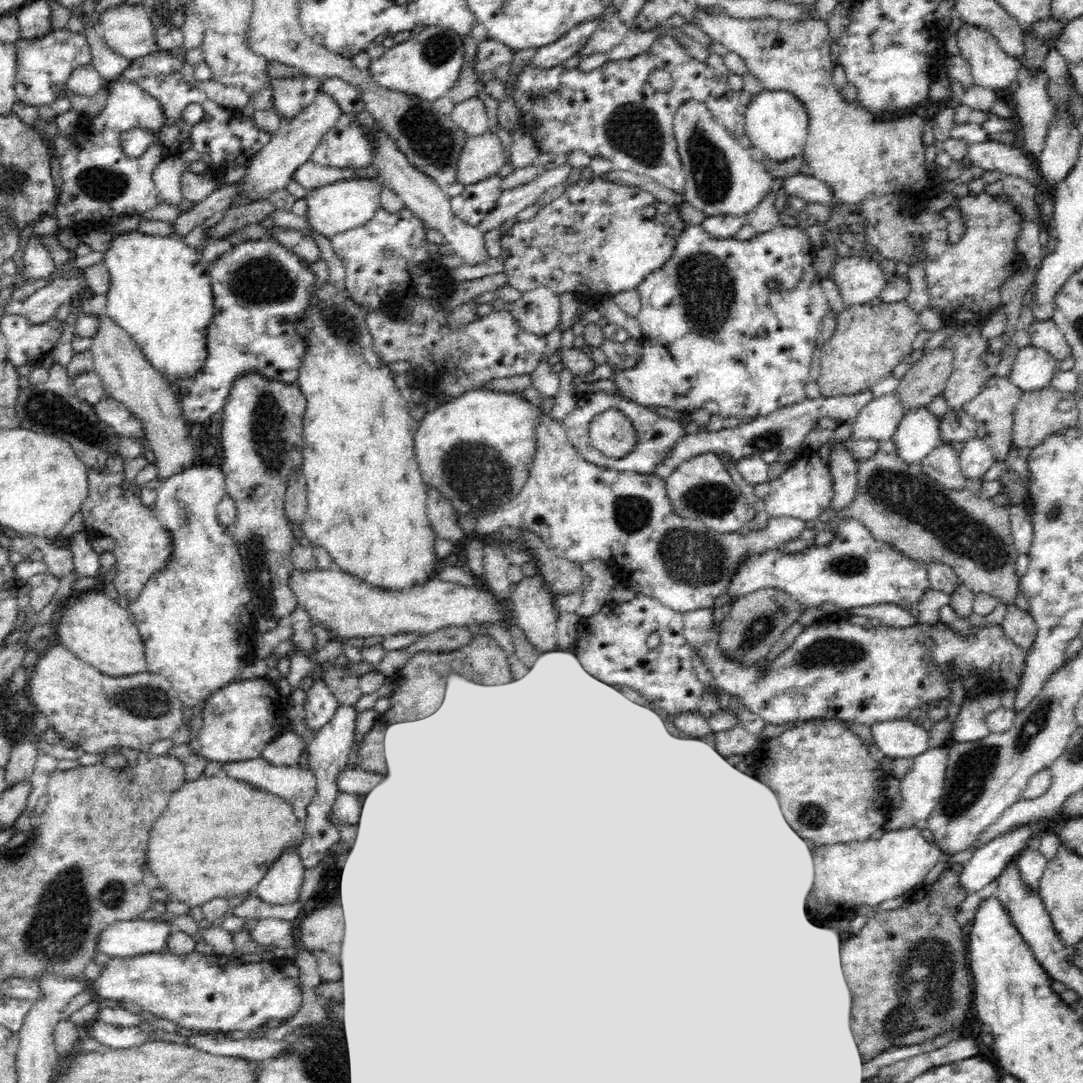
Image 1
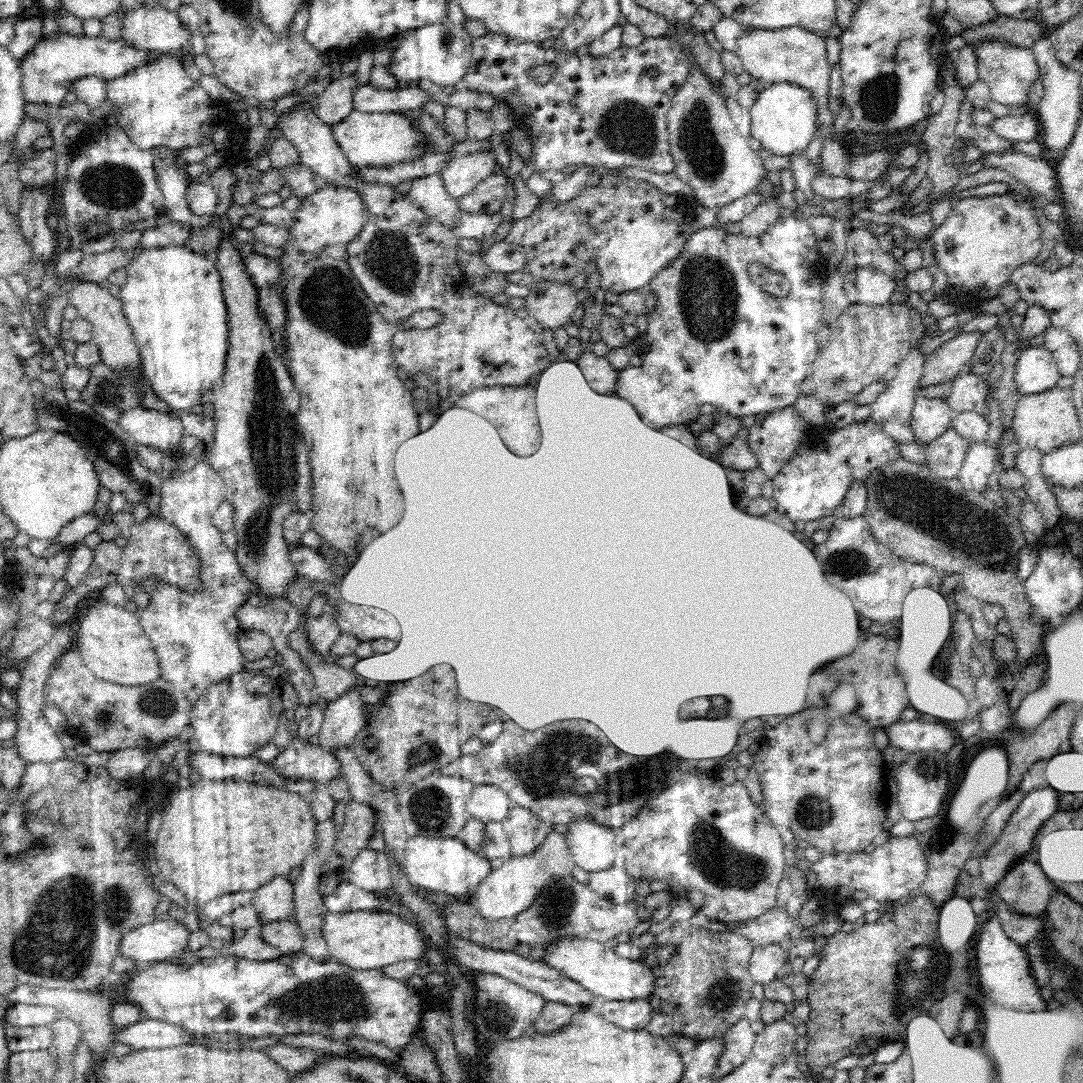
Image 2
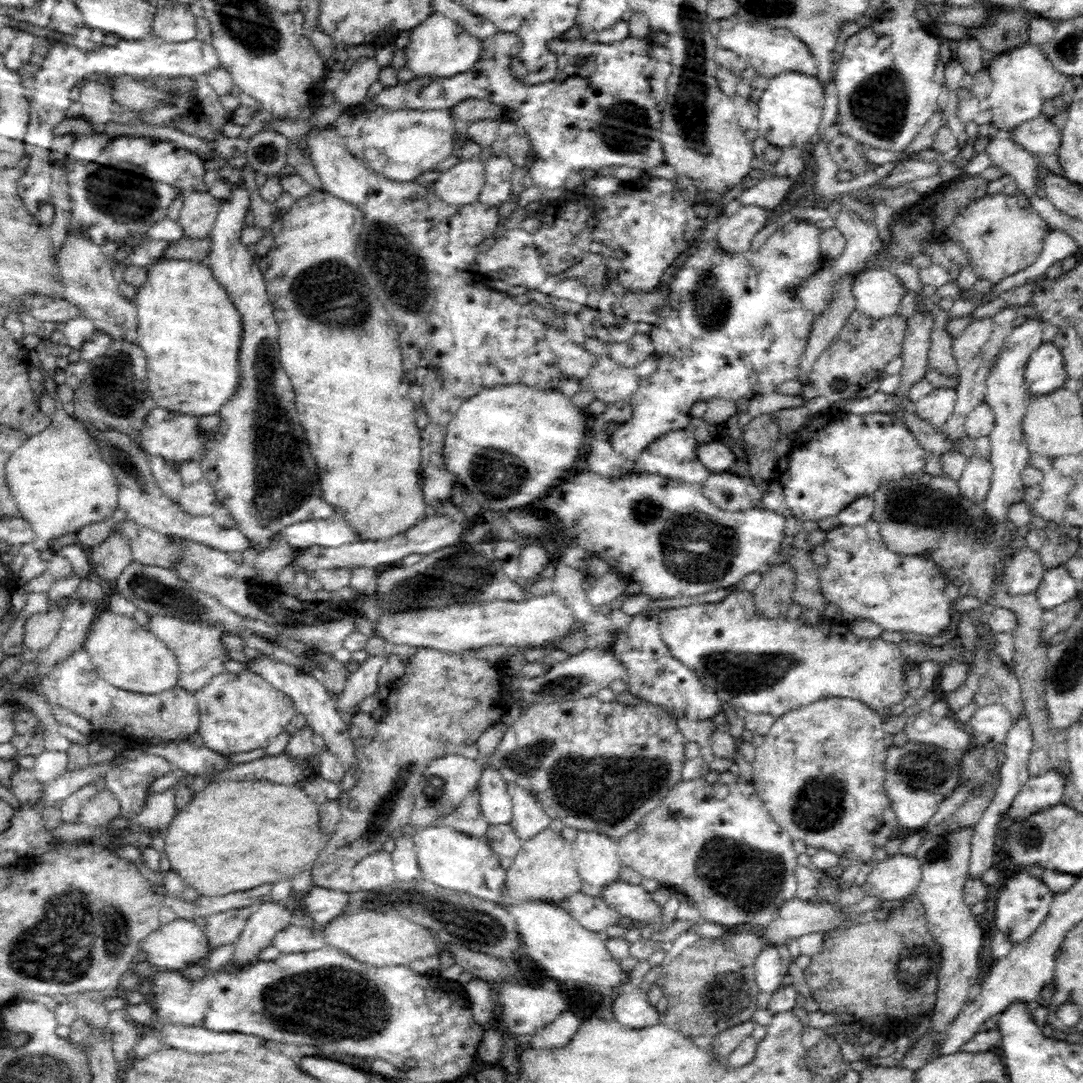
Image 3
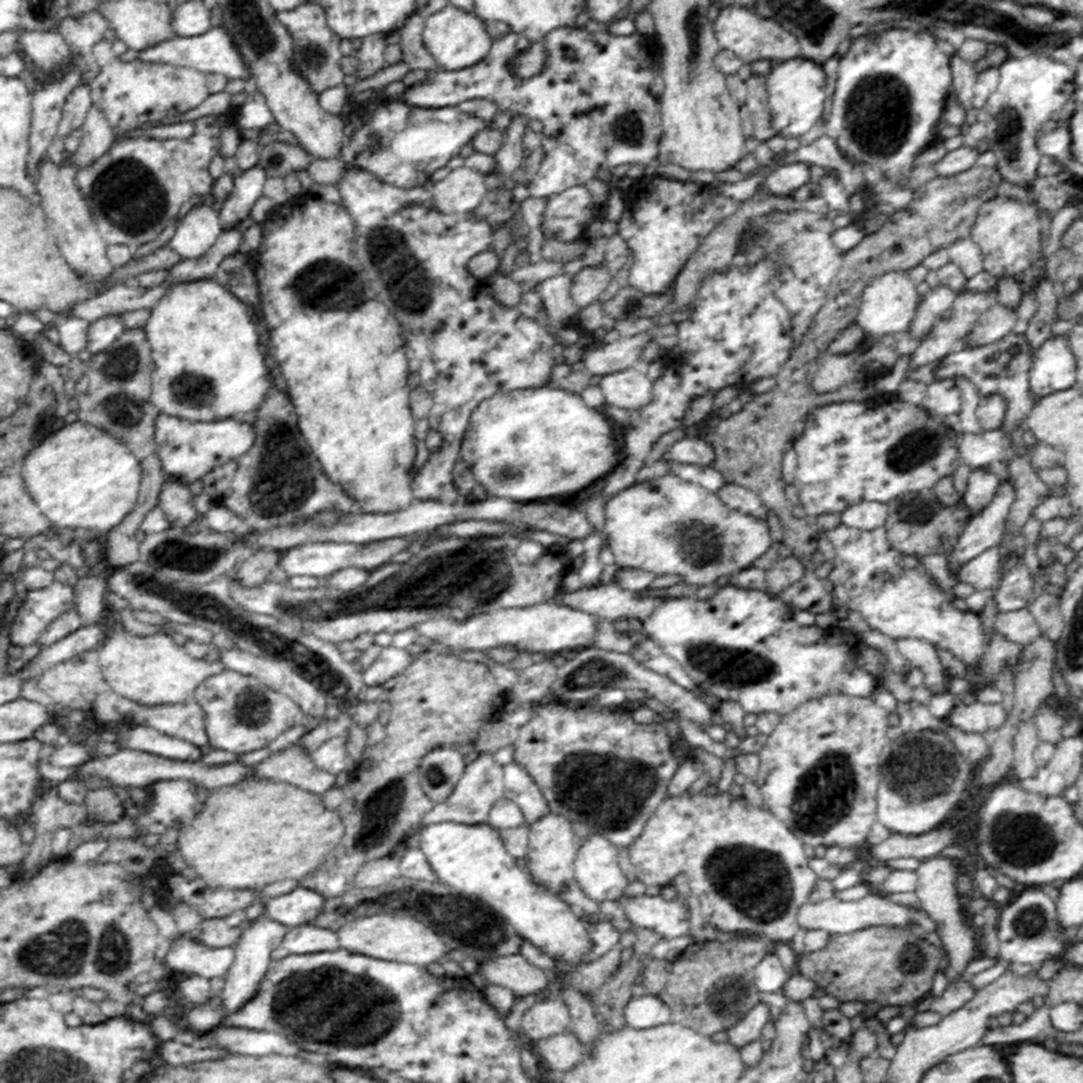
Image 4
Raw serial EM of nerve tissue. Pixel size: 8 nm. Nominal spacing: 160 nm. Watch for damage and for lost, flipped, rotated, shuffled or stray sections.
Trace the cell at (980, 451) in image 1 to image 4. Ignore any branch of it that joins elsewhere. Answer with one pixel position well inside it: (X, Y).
(982, 487)

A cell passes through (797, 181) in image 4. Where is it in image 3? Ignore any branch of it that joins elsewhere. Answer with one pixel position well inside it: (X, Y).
(769, 194)

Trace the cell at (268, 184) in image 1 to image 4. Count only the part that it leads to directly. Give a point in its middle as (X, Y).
(371, 54)

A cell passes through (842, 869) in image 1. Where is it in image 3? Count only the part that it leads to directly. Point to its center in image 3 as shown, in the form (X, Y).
(898, 877)

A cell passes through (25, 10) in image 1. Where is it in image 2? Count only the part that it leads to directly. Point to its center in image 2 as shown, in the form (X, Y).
(28, 32)

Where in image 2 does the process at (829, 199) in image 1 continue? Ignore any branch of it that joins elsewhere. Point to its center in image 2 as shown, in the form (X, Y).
(842, 188)

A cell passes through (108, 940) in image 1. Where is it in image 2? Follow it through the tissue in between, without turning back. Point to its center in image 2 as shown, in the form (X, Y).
(163, 939)

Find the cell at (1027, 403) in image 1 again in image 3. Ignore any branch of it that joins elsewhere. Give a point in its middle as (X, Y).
(1055, 424)

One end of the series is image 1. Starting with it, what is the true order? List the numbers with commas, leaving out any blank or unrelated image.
1, 2, 3, 4

